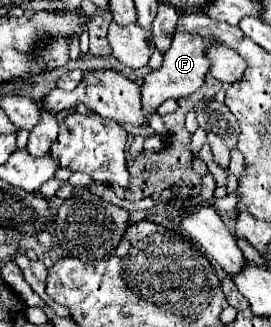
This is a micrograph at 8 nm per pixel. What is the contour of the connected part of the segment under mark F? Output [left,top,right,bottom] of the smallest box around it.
[142,32,212,126]

